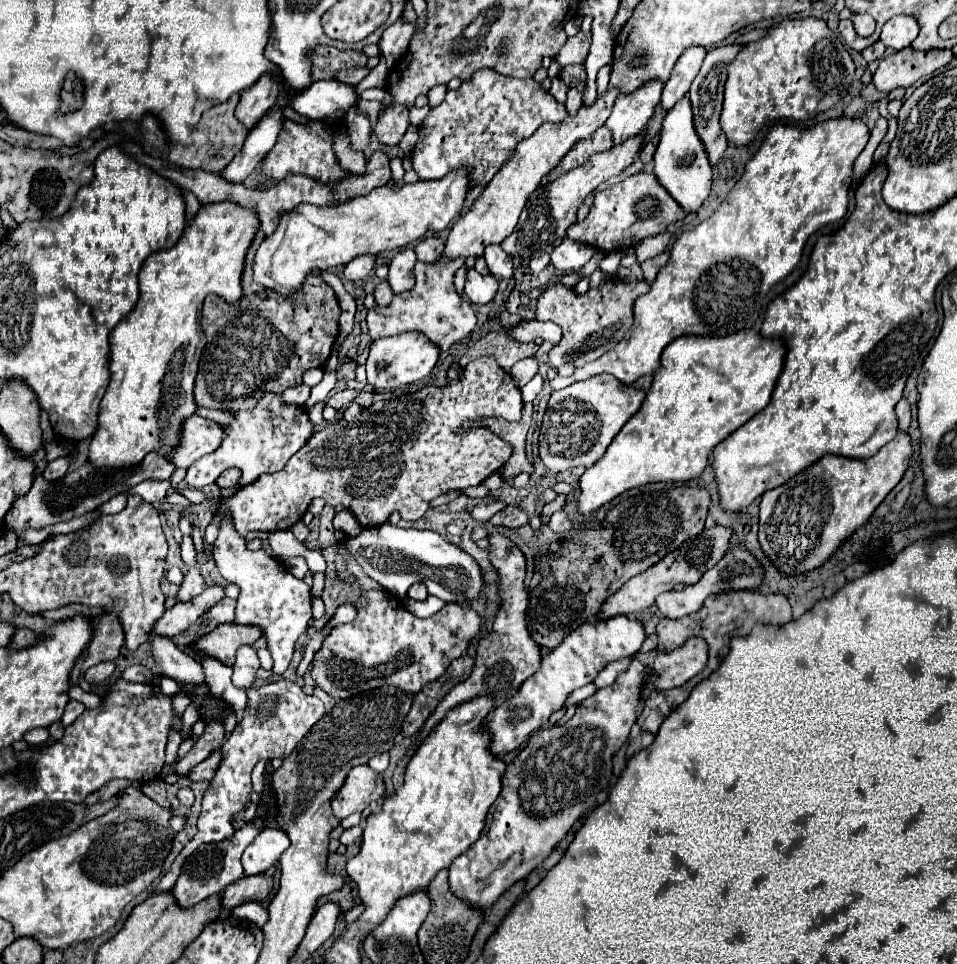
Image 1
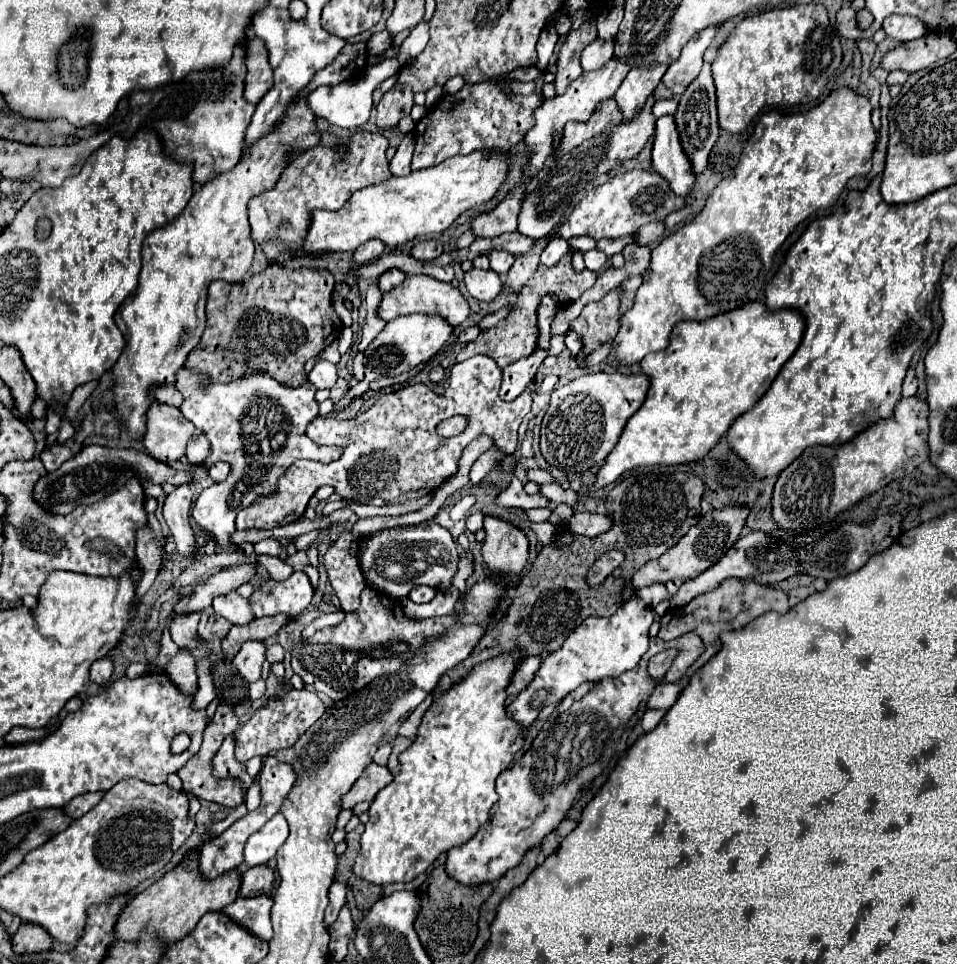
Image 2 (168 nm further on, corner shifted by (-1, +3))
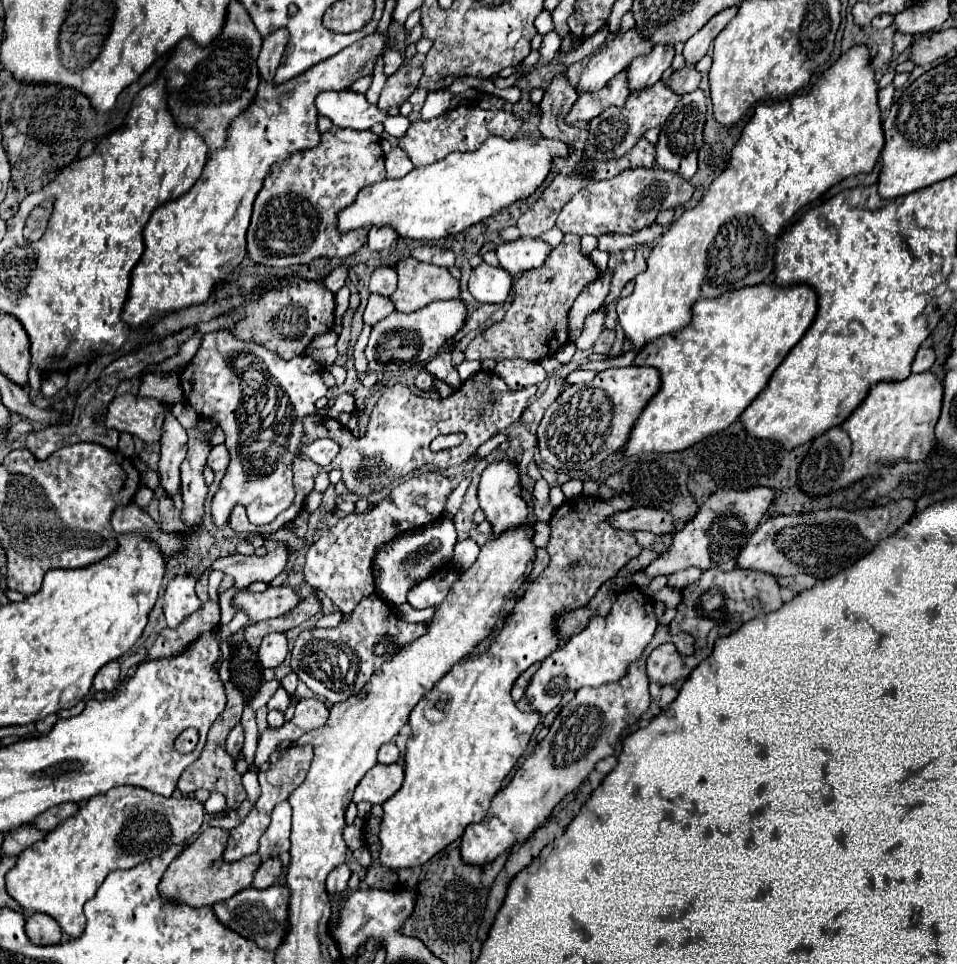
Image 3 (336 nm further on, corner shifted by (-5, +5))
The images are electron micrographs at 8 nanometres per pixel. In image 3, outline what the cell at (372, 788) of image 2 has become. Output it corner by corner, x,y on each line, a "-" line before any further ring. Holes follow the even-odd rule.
378,763
358,783
352,801
354,803
370,801
370,803
382,805
386,799
390,799
392,793
396,793
400,789
402,781
404,781
404,767
402,765
398,765
398,763
392,763
392,765

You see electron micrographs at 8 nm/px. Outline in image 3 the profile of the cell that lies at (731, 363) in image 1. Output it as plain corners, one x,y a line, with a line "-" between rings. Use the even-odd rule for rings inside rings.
762,283
760,287
746,287
744,291
732,291
720,299
698,299
692,307
692,321
684,329
656,339
640,351
634,359
636,365
656,367
660,371
662,387
648,401
640,417
636,419
630,437
624,445
624,455
638,453
676,453
684,451
702,439
730,427
740,413
762,393
770,375
784,361
790,349
802,339
816,315
816,293
808,285
776,287

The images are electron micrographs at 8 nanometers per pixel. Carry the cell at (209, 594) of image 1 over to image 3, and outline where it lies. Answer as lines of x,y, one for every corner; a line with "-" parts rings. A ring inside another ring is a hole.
278,547
276,551
266,553
264,557
258,555
228,555
222,557
218,561
214,561
213,565
198,579
196,583
196,595
200,597
202,603
210,601
208,597
208,578
212,571
224,571
224,574
234,577
234,587
236,589
244,589
254,581
264,581
270,583
278,573
284,571
286,567
286,559
288,559
288,551

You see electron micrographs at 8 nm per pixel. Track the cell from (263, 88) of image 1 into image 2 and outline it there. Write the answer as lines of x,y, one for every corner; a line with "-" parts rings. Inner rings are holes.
248,31
246,67
248,75
244,99
256,105
262,99
262,95
272,87
272,67
268,63
268,51
264,49
264,41
260,41
252,31

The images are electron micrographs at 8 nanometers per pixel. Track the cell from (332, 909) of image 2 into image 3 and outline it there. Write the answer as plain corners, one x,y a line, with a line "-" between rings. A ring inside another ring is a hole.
340,865
336,867
330,875
328,875
328,881
326,881
326,889
328,893
344,893
346,891
346,885
348,885
348,879
350,879
350,869
348,865

